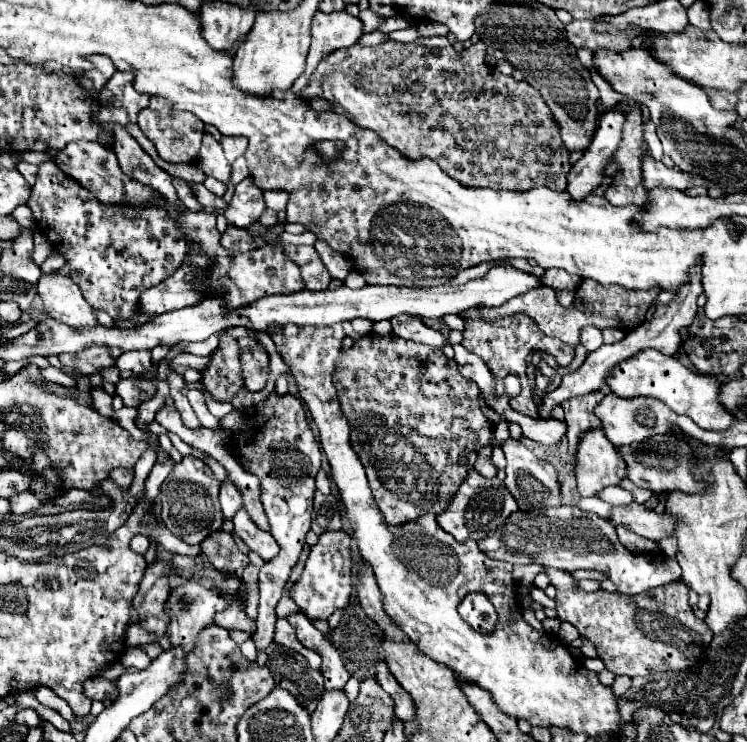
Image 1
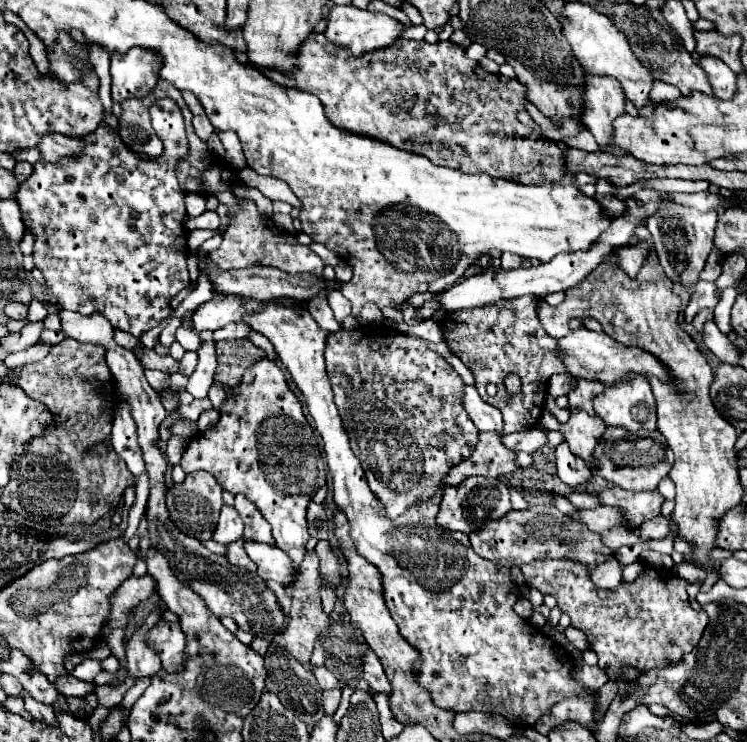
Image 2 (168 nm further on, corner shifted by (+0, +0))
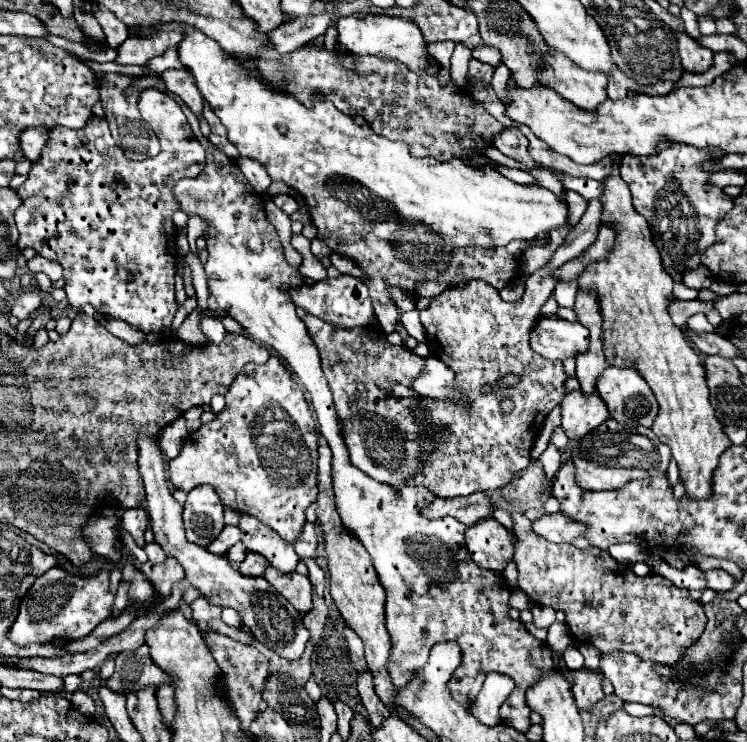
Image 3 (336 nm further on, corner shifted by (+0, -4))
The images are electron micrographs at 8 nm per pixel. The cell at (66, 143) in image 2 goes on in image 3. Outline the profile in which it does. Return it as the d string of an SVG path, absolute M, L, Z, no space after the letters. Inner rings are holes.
M29 128L25 132L21 132L21 150L23 154L31 160L31 162L37 162L41 158L41 152L47 144L47 138L49 138L49 130L45 128Z

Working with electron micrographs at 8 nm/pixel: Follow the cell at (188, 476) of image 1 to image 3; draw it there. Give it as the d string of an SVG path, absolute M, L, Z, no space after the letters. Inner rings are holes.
M207 484L193 488L183 506L183 524L187 540L199 546L209 546L223 530L223 504Z

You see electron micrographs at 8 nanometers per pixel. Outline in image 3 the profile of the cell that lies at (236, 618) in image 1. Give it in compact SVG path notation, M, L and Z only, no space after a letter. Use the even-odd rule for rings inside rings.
M141 432L141 436L137 436L137 448L139 448L139 474L147 490L147 514L151 522L149 526L155 534L155 542L165 550L167 556L173 556L183 566L187 580L201 592L203 598L209 600L209 604L219 608L233 608L241 616L249 632L257 638L257 642L269 646L271 650L275 650L279 656L287 660L299 658L309 640L309 632L303 628L301 614L285 598L281 600L281 594L273 586L269 586L265 578L243 576L229 564L225 556L217 556L207 548L191 544L185 538L185 530L181 522L183 506L171 496L165 456L155 436Z

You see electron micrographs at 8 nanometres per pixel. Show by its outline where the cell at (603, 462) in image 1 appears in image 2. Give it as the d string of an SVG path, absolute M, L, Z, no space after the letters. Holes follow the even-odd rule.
M573 408L571 410L571 416L569 416L569 422L567 424L559 424L547 410L543 412L541 416L541 424L545 424L547 430L559 430L565 434L565 440L571 448L573 454L581 456L583 460L587 460L589 466L593 466L595 470L595 464L593 464L593 458L591 458L591 452L593 448L597 446L599 438L603 436L605 432L605 422L599 418L599 416L591 416L579 408Z

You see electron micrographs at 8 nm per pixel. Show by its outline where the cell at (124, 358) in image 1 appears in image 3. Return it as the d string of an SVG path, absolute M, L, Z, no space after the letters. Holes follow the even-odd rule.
M147 88L139 96L138 110L141 118L157 132L161 154L141 162L129 160L115 144L105 118L93 116L81 130L51 128L49 142L39 162L33 164L25 184L17 188L23 200L15 212L19 228L19 248L33 248L39 256L59 262L63 268L65 294L71 310L91 304L99 314L123 320L143 334L161 334L177 312L175 304L175 272L179 252L175 246L173 214L179 210L173 196L173 184L187 176L197 176L205 166L205 152L193 136L191 126L181 106L159 88Z

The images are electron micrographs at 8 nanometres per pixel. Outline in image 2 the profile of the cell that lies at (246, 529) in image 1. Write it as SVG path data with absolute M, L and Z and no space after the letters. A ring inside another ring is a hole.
M245 542L245 550L249 552L249 558L257 564L257 574L263 580L273 580L281 586L293 584L297 568L281 548L269 544Z

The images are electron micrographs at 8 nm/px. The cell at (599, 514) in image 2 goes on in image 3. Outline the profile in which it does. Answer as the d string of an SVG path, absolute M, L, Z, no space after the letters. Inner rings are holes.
M547 514L541 520L533 522L533 532L543 536L549 542L573 542L579 536L585 536L585 526L577 524L577 520L569 520L569 516Z

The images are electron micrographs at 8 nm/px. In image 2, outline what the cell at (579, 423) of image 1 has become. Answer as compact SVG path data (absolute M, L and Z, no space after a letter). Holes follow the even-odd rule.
M577 378L573 388L569 390L569 408L581 408L589 414L593 412L593 398L605 390L605 384L599 380Z

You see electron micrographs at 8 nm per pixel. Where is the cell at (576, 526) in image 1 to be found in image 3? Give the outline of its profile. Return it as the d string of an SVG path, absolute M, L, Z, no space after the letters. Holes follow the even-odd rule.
M485 518L465 532L465 544L471 558L493 572L503 572L507 562L513 560L515 542L511 532L495 518Z

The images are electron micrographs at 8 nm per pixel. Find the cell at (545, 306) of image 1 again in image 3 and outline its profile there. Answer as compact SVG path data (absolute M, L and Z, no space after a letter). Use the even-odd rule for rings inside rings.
M619 166L613 168L613 174L605 180L605 192L601 196L603 202L603 224L617 230L617 242L613 248L613 254L609 254L603 262L589 266L589 270L583 274L587 278L579 280L579 286L583 290L595 290L599 312L603 318L603 352L611 366L621 368L633 368L637 370L645 382L651 386L657 402L659 402L659 414L651 426L655 436L667 444L673 452L673 458L679 466L679 478L685 486L685 492L691 500L703 500L713 494L713 472L719 464L719 456L731 448L731 440L725 434L721 422L715 418L713 406L709 402L709 388L705 382L705 368L691 348L689 340L685 338L683 330L679 330L671 318L669 318L669 304L673 294L673 278L663 270L659 250L653 242L649 224L643 216L639 216L631 204L631 192L625 184L625 180L619 176Z

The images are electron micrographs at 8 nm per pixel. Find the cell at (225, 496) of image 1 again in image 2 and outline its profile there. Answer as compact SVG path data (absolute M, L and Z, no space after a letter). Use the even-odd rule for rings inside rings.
M223 506L217 528L213 532L213 540L219 544L231 544L235 540L241 540L243 532L243 520L237 516L237 510L233 506Z

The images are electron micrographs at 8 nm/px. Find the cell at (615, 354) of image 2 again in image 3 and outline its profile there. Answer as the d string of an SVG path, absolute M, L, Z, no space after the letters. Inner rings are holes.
M541 316L531 334L531 348L547 360L575 358L589 348L589 330L557 316Z

